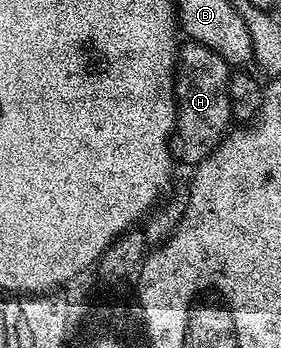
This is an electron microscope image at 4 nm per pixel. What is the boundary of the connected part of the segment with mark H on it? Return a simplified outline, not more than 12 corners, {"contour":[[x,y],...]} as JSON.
{"contour":[[196,40],[176,58],[173,161],[201,164],[233,123],[230,66]]}

